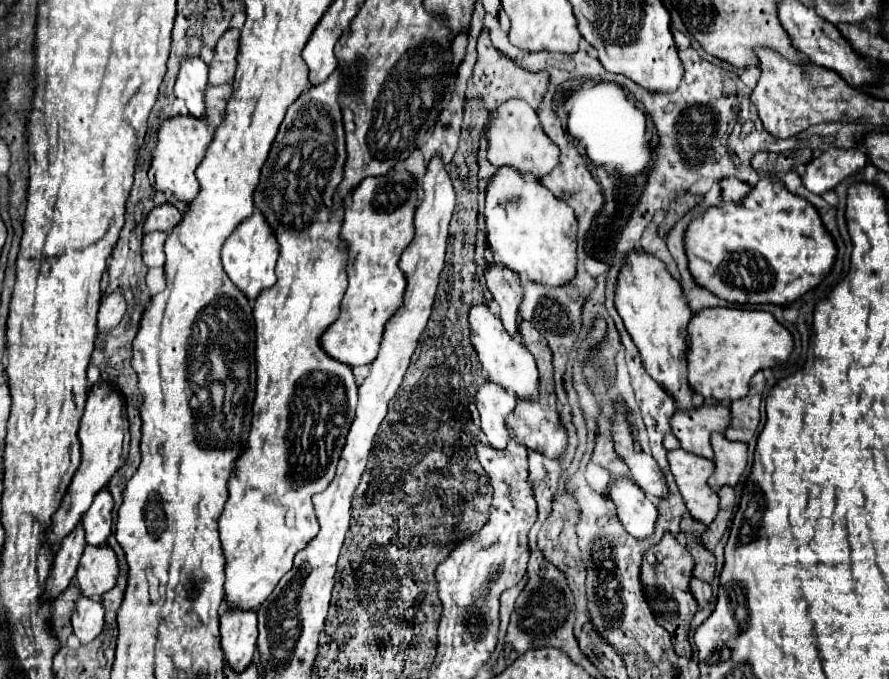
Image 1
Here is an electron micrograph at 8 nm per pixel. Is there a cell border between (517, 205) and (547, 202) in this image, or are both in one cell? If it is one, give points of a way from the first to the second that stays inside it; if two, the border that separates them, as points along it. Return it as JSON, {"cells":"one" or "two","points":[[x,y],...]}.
{"cells":"one","points":[[532,203]]}

